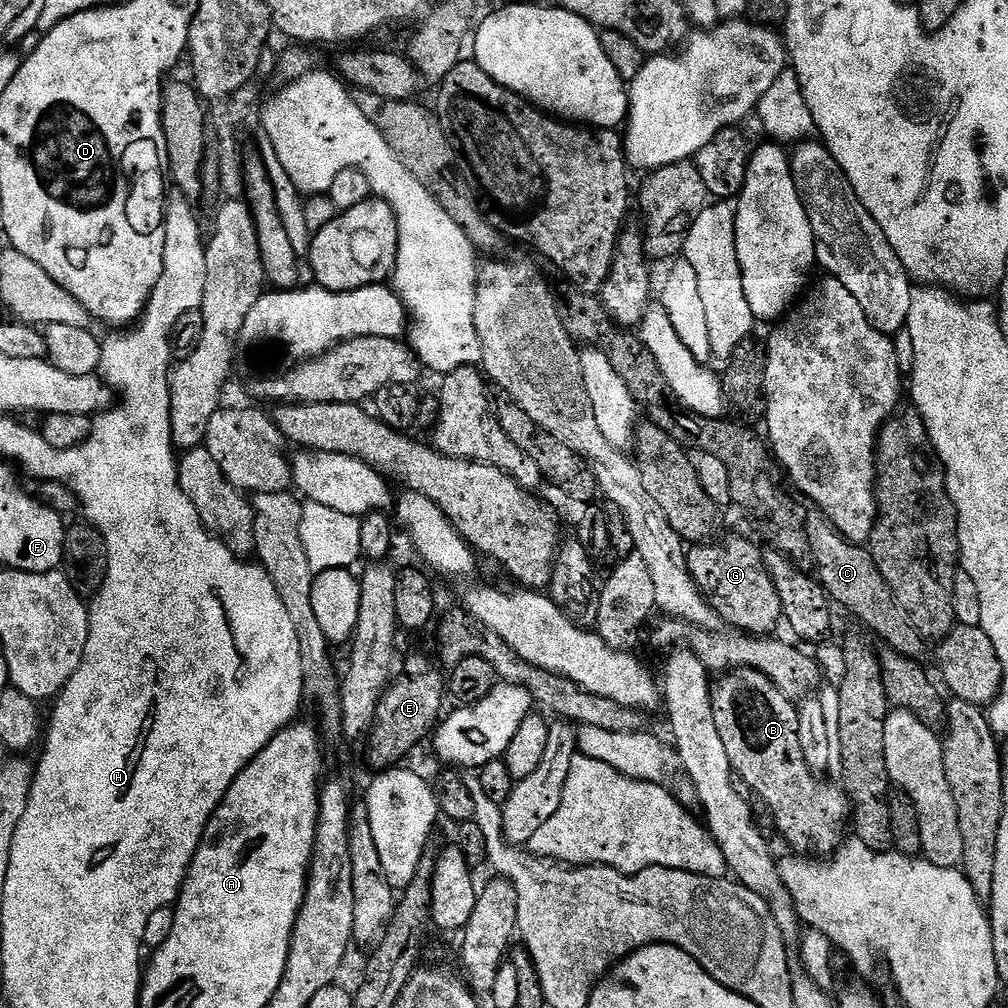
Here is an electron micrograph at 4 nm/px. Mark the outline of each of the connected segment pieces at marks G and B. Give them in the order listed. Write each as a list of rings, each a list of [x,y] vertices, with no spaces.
[[[732,536],[721,544],[717,542],[696,542],[687,549],[688,569],[694,578],[694,582],[704,593],[708,605],[715,610],[725,625],[733,624],[733,629],[741,633],[757,638],[768,638],[773,635],[776,627],[781,627],[784,611],[782,610],[782,598],[778,598],[778,590],[770,578],[768,568],[764,565],[764,552],[756,544],[743,540],[740,536]]]
[[[733,668],[723,678],[715,681],[712,690],[712,705],[714,706],[714,722],[718,726],[718,734],[722,738],[722,742],[726,745],[726,754],[732,763],[733,773],[742,781],[745,789],[753,788],[758,795],[764,799],[766,807],[772,811],[772,820],[776,823],[776,828],[780,831],[780,836],[789,844],[791,851],[796,854],[811,854],[816,858],[828,858],[832,853],[844,843],[846,833],[850,828],[850,805],[848,802],[848,794],[844,791],[839,783],[827,784],[824,778],[813,772],[812,768],[806,762],[805,755],[802,754],[802,742],[798,742],[798,718],[800,717],[797,705],[786,694],[782,694],[782,690],[778,690],[778,686],[774,686],[774,682],[770,678],[766,678],[766,674],[762,674],[753,668]]]

